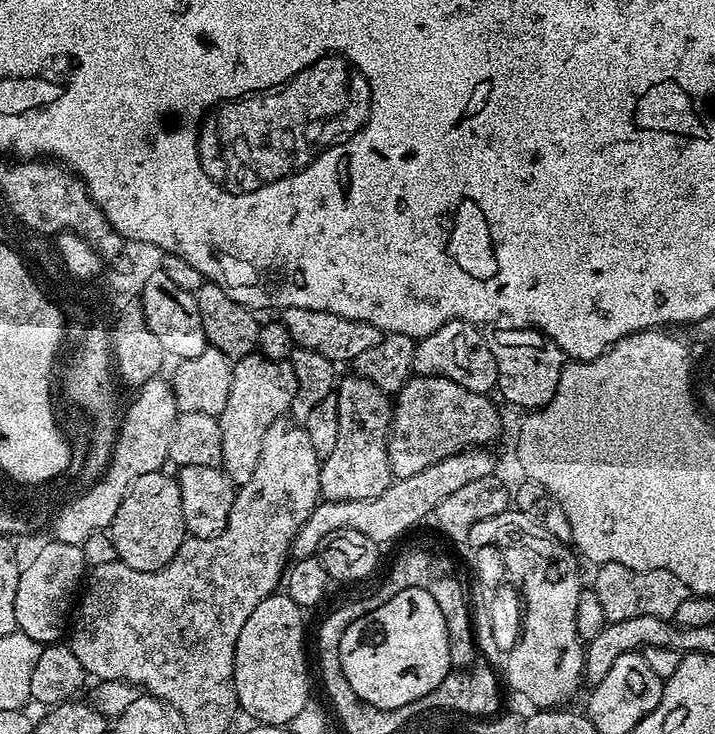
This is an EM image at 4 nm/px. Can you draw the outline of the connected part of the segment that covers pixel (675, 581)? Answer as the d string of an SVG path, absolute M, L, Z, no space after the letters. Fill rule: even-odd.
M618 562L601 564L595 569L596 577L590 584L595 592L598 605L602 606L605 621L625 620L639 616L653 616L672 620L681 602L686 602L689 590L680 576L670 574L670 570L634 570Z

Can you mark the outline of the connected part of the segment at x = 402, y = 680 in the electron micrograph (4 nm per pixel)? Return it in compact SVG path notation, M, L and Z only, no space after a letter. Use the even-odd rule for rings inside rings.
M407 588L378 610L357 615L341 640L342 674L358 699L376 708L394 709L430 694L453 667L446 618L426 590Z

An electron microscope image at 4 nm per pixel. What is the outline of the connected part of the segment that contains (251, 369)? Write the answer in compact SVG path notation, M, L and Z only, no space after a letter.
M253 354L232 364L230 398L226 398L226 406L218 419L222 430L222 471L233 484L239 486L250 482L254 466L258 466L258 454L262 454L262 438L273 422L289 415L296 390L298 378L289 359L267 360Z

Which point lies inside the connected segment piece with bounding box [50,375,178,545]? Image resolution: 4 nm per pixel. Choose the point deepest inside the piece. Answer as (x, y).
(152, 416)

